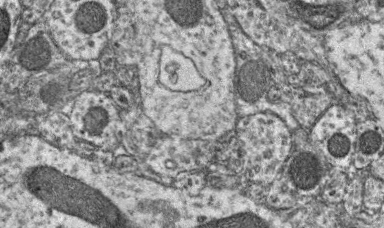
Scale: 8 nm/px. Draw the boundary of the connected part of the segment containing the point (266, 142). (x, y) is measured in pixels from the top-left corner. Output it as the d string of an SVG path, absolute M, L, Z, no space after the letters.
M258 112L238 117L234 136L242 146L244 173L250 182L269 186L279 175L285 161L293 150L293 133L285 122L271 112Z

